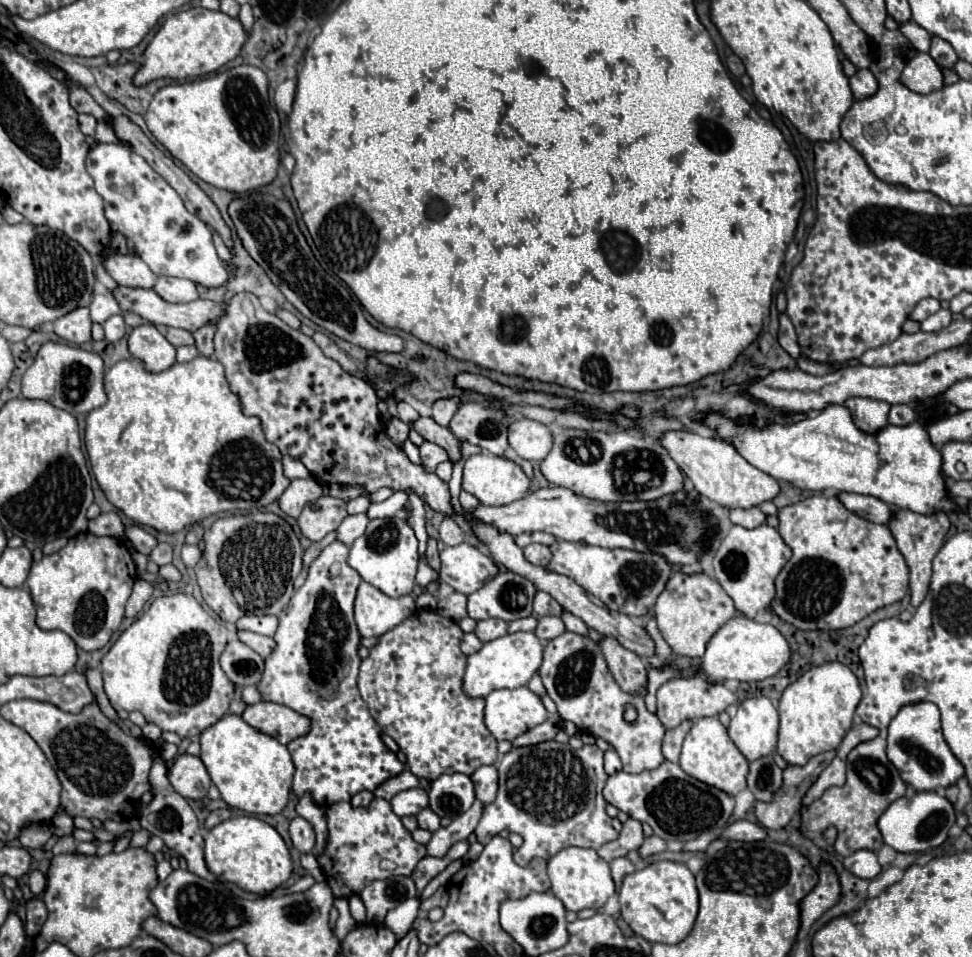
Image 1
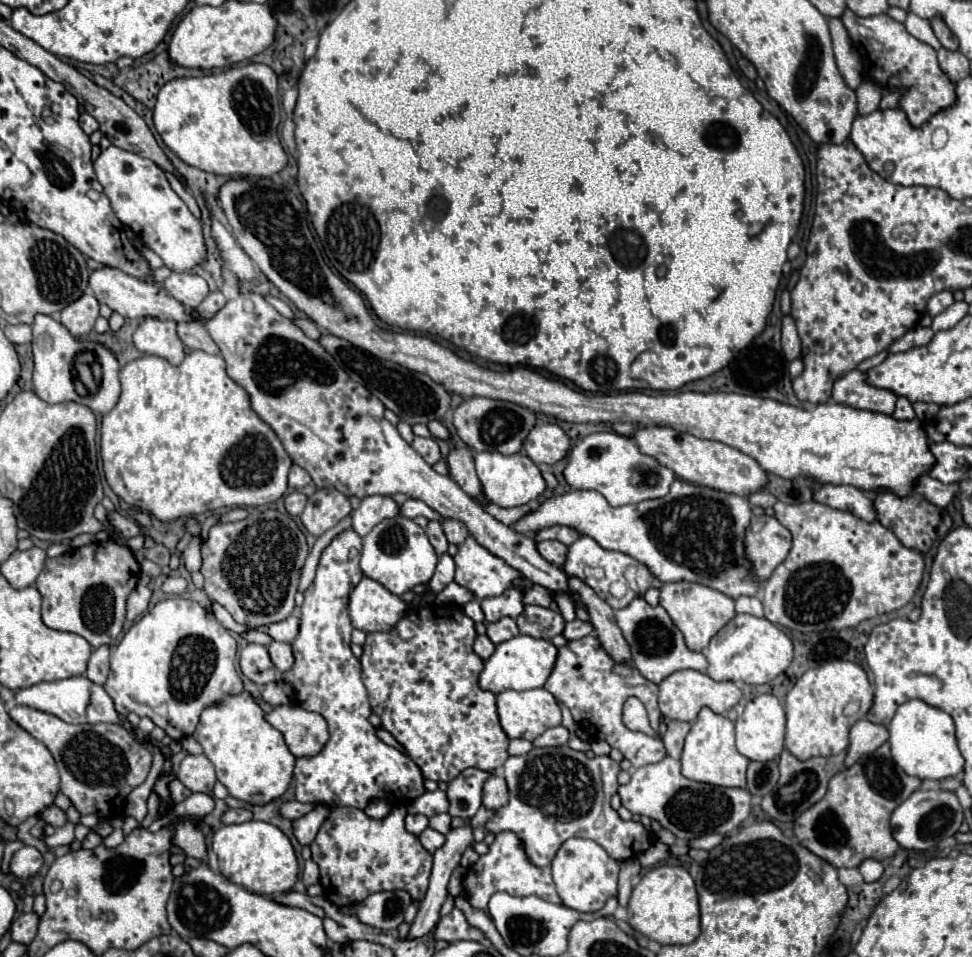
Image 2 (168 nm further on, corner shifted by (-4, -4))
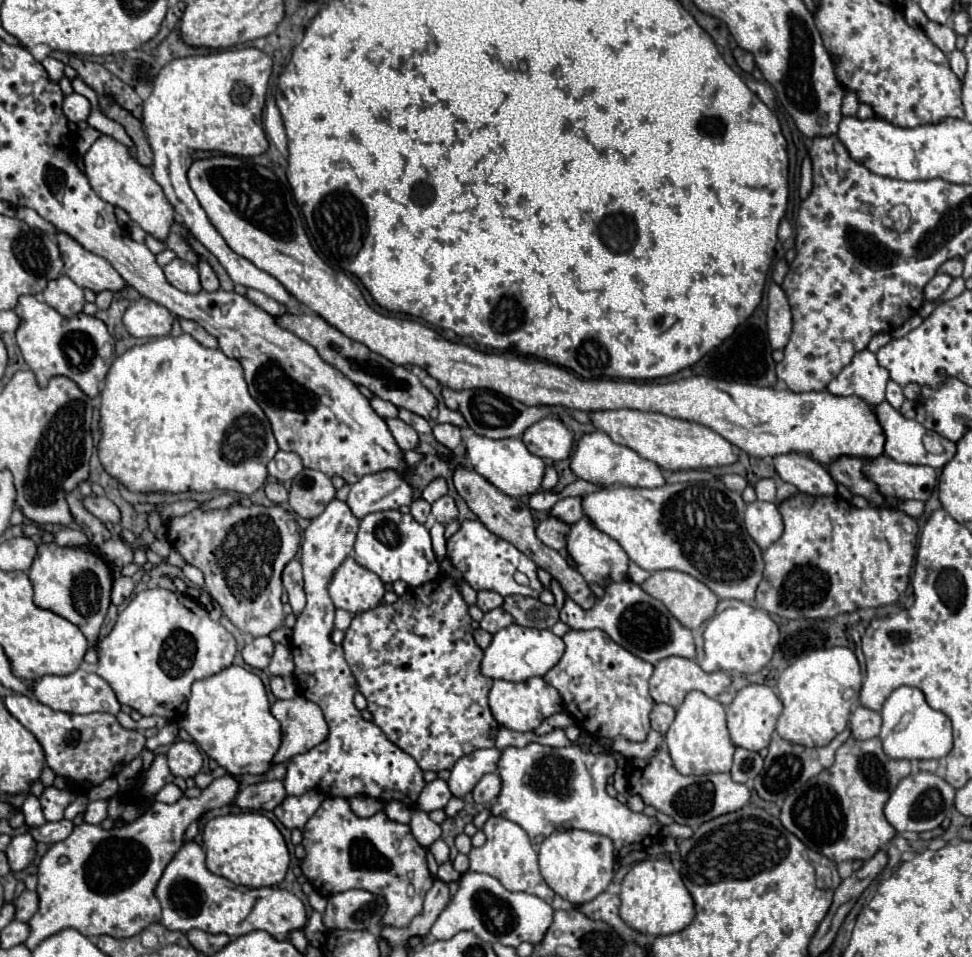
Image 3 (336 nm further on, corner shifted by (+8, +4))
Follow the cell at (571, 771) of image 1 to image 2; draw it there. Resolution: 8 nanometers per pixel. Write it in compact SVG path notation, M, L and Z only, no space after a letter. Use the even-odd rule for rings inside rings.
M558 746L558 748L532 748L524 756L510 756L504 764L504 778L508 784L508 804L502 806L492 820L488 820L486 830L492 834L496 832L514 832L518 838L524 842L526 856L534 866L548 866L558 848L572 836L578 838L588 838L598 842L612 858L616 860L628 860L638 854L642 854L650 846L648 832L642 824L638 822L624 822L620 816L610 808L610 798L616 794L618 782L616 774L620 770L620 764L614 762L610 756L594 756L588 758L584 752L576 752L568 746ZM602 790L604 790L604 802L602 802L602 812L596 810L596 800L602 800Z

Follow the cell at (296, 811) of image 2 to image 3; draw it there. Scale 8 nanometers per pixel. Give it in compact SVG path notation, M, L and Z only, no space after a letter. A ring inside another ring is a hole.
M270 780L246 786L236 796L236 806L250 808L250 810L274 810L286 798L284 782Z

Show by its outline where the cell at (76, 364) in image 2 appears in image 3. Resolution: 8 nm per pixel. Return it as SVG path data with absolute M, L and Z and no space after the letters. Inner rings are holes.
M32 294L18 298L18 308L14 308L14 312L20 318L20 326L16 330L16 342L24 354L28 368L36 374L38 384L46 386L46 382L52 376L68 376L90 398L94 398L114 358L114 338L108 332L106 324L96 316L88 316L84 312L72 318L64 318L52 306L40 302Z

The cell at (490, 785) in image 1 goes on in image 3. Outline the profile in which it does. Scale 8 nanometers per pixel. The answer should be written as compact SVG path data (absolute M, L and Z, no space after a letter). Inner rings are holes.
M486 774L478 784L476 788L472 790L472 796L474 796L474 802L476 804L490 804L498 794L500 794L500 778L498 774Z

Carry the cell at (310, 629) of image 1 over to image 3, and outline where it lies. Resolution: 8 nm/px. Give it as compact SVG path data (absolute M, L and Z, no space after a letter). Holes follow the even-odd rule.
M332 500L322 514L312 518L310 526L304 532L302 568L308 604L292 628L290 646L296 664L294 676L298 680L300 692L304 698L322 708L330 734L326 742L314 746L306 754L294 756L288 762L284 788L292 796L300 796L308 790L318 790L326 796L340 796L346 800L358 794L366 794L382 802L398 800L408 808L416 808L416 800L426 786L418 762L414 762L410 754L394 746L374 722L362 718L352 700L358 686L344 660L344 650L330 640L336 608L328 594L328 582L336 568L344 562L344 558L350 556L358 524L360 520L354 518L346 502Z

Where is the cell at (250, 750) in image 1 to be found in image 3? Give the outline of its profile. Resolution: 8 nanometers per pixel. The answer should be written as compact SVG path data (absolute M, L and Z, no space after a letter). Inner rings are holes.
M228 666L210 678L194 682L188 710L180 726L194 742L230 774L264 774L280 748L280 722L270 714L266 686L244 666Z

